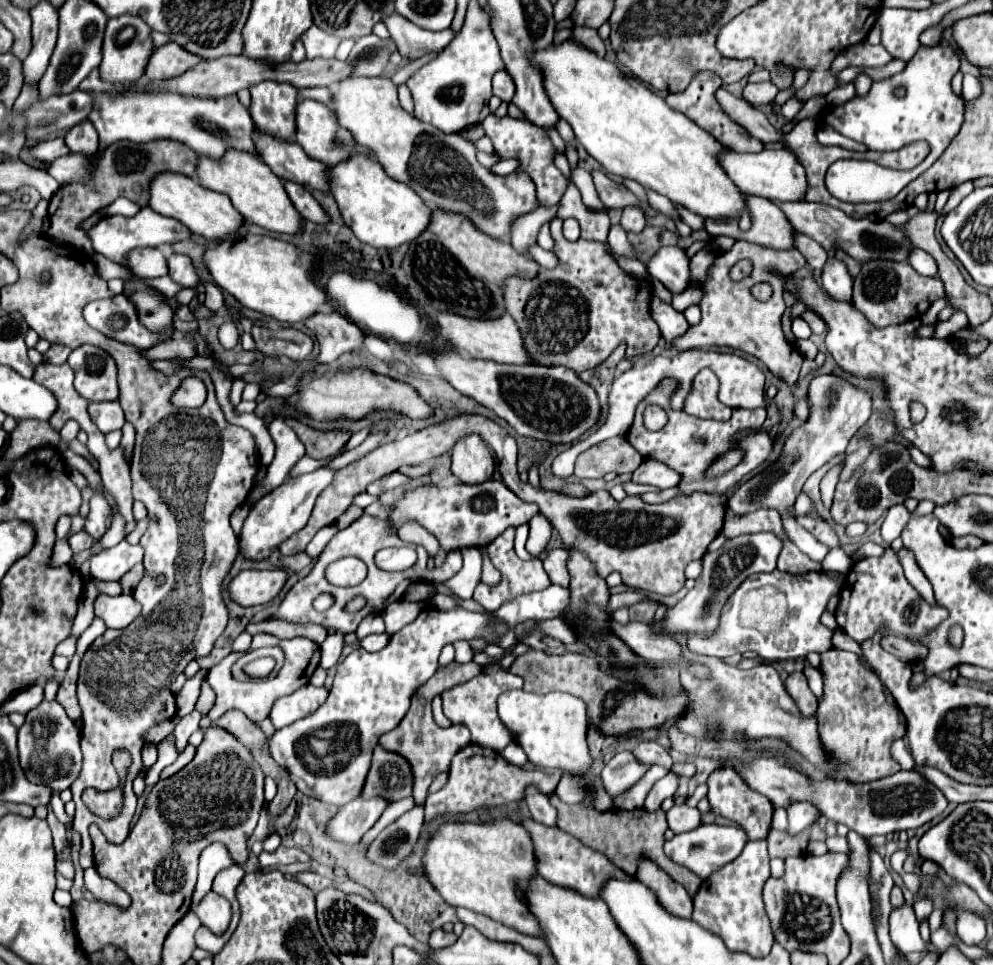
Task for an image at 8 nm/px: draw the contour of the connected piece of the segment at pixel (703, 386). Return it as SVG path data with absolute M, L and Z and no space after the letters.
M708 368L694 378L692 390L684 402L684 412L698 418L730 418L730 408L718 400L718 378Z

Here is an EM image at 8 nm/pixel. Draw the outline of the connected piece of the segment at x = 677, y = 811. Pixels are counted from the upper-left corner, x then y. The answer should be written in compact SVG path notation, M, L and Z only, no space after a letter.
M676 804L672 806L668 812L668 826L674 834L682 834L682 832L690 832L694 828L698 828L702 824L702 816L698 808L692 808L688 804Z

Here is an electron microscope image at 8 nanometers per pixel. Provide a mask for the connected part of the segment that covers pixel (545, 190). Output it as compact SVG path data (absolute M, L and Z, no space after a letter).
M486 116L482 120L482 128L486 132L486 136L492 140L494 144L494 150L502 156L502 158L518 158L520 160L520 168L524 172L530 174L530 178L534 180L536 184L536 196L538 196L538 202L540 206L552 206L552 204L558 204L560 198L564 196L566 188L568 188L568 180L564 178L564 174L552 164L552 142L548 138L548 134L528 122L528 120L516 120L516 118L510 118L510 116Z

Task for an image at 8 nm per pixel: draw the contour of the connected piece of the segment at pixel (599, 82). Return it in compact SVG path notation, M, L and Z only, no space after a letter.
M574 40L536 52L532 62L542 68L544 86L558 116L572 126L576 140L606 172L636 180L702 218L738 216L742 230L752 226L746 194L720 166L720 152L728 148L688 116L668 108L664 98L640 80L626 76L616 64L598 58Z

